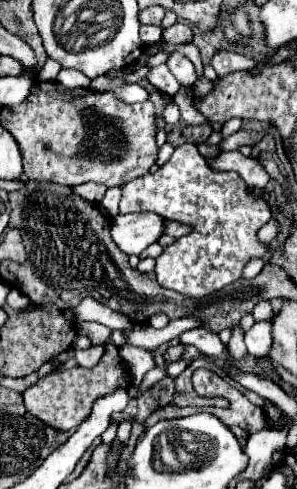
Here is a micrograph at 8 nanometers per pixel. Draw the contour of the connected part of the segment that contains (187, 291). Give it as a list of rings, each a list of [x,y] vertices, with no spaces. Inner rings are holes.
[[[182,144],[174,150],[172,158],[158,170],[134,178],[132,182],[122,186],[122,200],[120,200],[120,214],[132,212],[154,212],[162,218],[178,220],[192,226],[192,232],[178,238],[174,244],[166,246],[164,252],[156,258],[156,276],[160,286],[176,290],[184,296],[202,298],[206,294],[218,292],[220,288],[236,282],[242,278],[244,266],[252,258],[268,258],[270,248],[268,244],[258,240],[258,230],[272,218],[268,204],[262,198],[262,190],[248,188],[248,184],[236,172],[214,172],[204,158],[200,156],[196,144]]]

